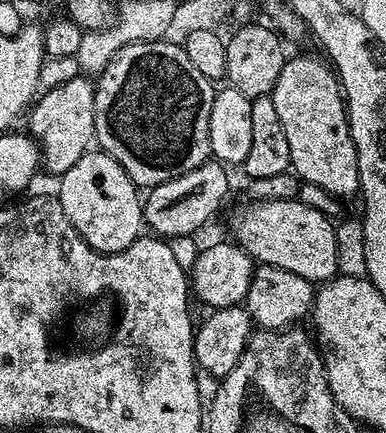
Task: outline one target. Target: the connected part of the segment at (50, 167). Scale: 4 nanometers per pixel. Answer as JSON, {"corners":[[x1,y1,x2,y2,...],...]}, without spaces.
{"corners":[[76,76,46,93,44,90,27,113,27,133,40,146,44,172,54,175,71,171,71,167,79,163,81,156,90,152,95,141,95,85,88,76]]}

